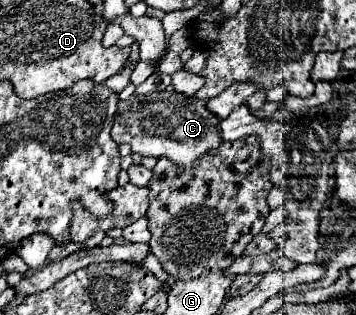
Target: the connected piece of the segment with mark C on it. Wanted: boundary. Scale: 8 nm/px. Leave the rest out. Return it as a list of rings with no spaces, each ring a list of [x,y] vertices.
[[[173,89],[153,91],[147,95],[133,93],[129,99],[117,103],[111,139],[121,145],[127,143],[133,153],[141,157],[167,157],[173,163],[187,167],[199,159],[203,153],[219,147],[219,119],[211,111],[207,111],[205,101],[197,97],[187,97]]]

